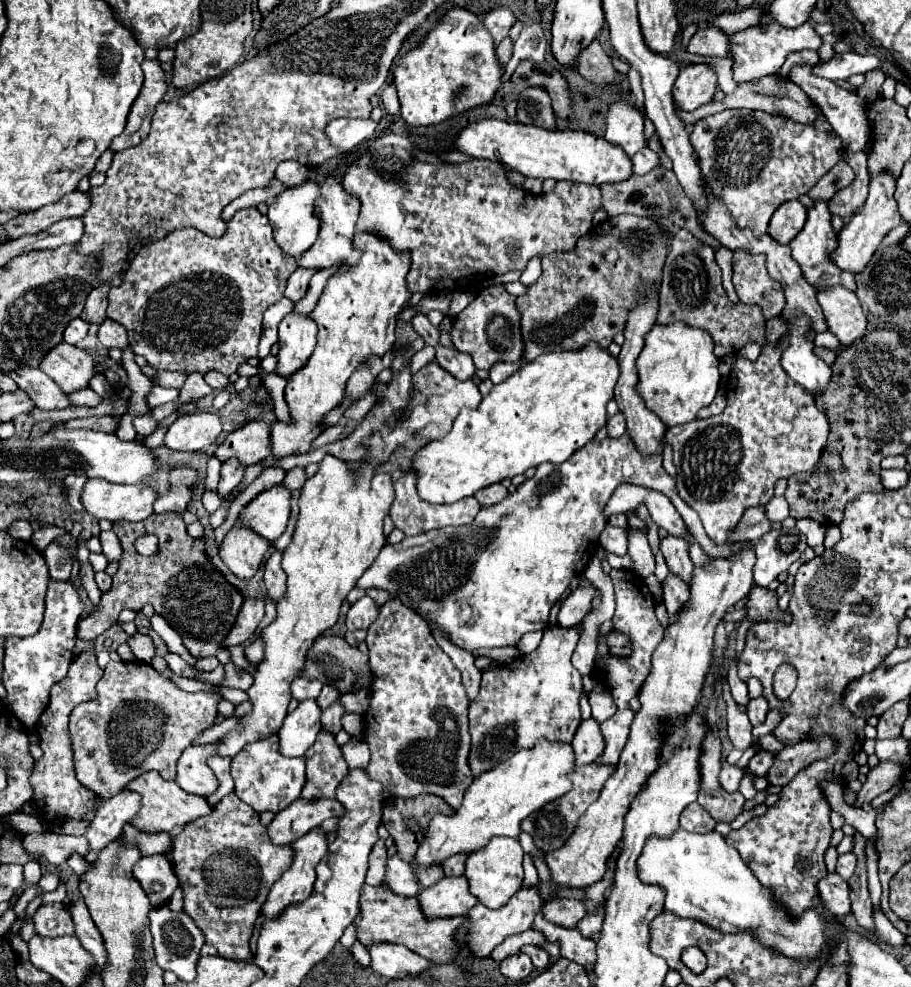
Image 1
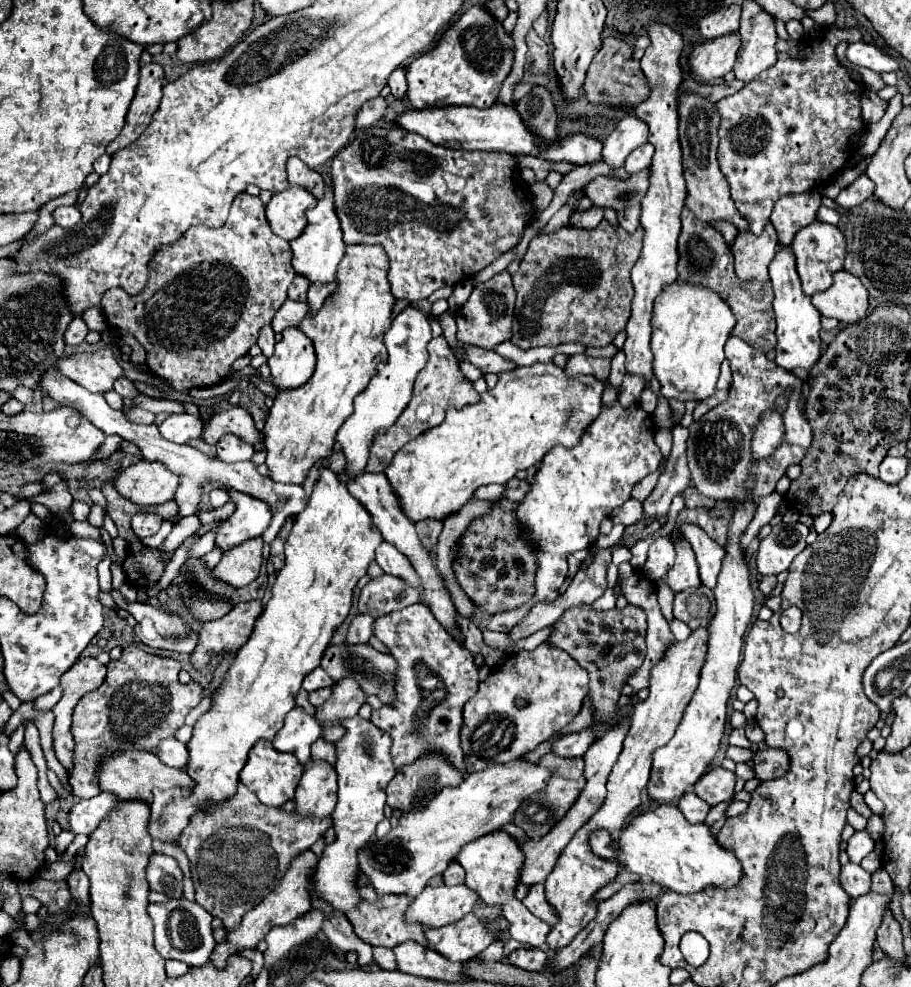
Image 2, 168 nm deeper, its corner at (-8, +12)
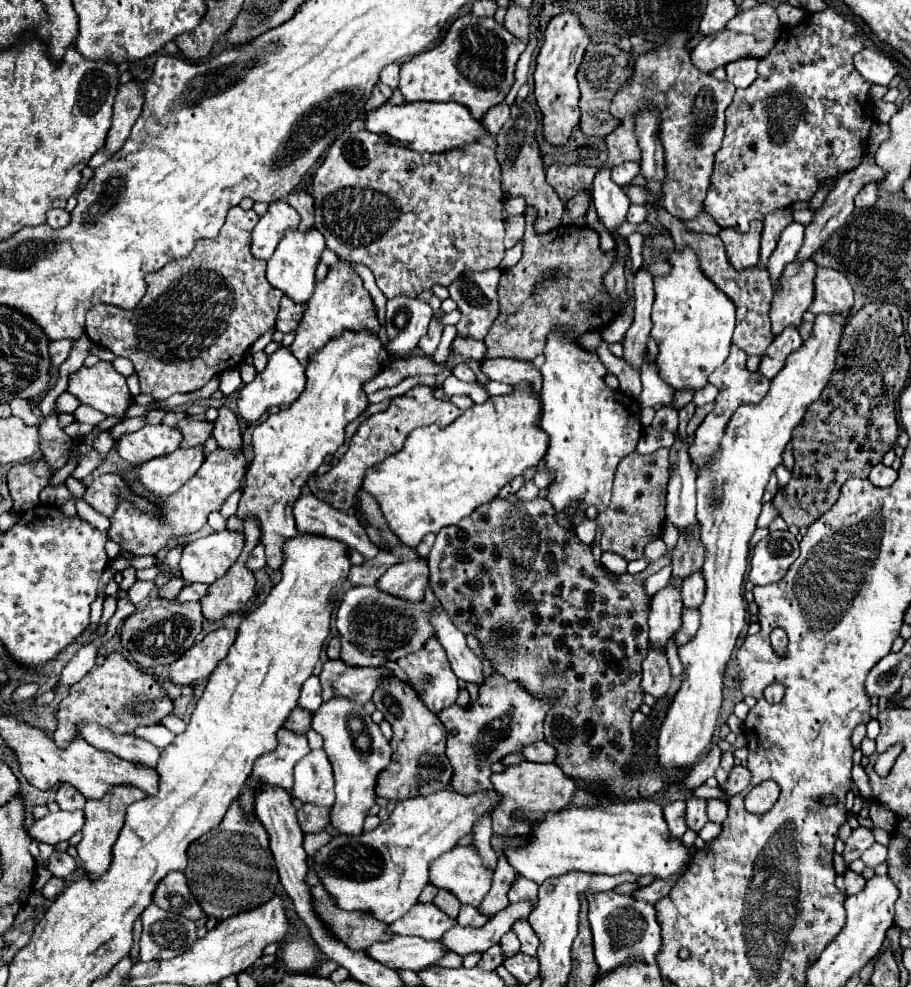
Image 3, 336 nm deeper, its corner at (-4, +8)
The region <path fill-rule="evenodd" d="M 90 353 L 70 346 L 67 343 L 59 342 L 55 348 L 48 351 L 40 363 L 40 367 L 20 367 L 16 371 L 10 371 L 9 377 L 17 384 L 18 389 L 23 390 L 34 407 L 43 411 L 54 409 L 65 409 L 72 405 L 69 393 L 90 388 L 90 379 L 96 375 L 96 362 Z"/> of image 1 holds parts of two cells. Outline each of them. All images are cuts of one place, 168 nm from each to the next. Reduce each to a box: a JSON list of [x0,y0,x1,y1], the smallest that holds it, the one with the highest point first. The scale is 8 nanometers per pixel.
[[38,342,96,394],[9,367,72,411]]

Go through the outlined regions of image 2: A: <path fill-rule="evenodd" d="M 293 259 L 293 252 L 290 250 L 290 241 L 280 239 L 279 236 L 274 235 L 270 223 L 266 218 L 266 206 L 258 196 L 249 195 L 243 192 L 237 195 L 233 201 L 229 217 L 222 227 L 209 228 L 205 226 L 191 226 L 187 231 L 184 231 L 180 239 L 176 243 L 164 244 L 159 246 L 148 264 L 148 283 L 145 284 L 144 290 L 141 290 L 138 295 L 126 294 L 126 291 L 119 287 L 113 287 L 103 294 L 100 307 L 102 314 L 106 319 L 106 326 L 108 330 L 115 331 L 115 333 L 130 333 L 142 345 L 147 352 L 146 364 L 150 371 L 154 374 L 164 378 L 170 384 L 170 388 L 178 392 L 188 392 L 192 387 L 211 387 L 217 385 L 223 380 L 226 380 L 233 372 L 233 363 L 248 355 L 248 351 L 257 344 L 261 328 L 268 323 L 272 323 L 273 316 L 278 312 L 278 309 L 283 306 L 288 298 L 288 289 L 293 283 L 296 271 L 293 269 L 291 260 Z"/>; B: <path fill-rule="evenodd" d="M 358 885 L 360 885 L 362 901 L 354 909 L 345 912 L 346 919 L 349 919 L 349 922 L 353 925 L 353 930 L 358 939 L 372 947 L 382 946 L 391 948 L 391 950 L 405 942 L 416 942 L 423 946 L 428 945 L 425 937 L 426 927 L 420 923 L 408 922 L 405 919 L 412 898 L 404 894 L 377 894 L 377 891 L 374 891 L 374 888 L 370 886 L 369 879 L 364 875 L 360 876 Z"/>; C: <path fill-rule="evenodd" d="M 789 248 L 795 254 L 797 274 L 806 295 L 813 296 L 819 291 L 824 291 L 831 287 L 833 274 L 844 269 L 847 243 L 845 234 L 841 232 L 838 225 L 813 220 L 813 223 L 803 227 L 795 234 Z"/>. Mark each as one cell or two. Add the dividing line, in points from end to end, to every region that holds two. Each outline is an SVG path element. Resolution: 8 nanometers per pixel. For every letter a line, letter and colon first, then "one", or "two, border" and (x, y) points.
A: one
B: one
C: one

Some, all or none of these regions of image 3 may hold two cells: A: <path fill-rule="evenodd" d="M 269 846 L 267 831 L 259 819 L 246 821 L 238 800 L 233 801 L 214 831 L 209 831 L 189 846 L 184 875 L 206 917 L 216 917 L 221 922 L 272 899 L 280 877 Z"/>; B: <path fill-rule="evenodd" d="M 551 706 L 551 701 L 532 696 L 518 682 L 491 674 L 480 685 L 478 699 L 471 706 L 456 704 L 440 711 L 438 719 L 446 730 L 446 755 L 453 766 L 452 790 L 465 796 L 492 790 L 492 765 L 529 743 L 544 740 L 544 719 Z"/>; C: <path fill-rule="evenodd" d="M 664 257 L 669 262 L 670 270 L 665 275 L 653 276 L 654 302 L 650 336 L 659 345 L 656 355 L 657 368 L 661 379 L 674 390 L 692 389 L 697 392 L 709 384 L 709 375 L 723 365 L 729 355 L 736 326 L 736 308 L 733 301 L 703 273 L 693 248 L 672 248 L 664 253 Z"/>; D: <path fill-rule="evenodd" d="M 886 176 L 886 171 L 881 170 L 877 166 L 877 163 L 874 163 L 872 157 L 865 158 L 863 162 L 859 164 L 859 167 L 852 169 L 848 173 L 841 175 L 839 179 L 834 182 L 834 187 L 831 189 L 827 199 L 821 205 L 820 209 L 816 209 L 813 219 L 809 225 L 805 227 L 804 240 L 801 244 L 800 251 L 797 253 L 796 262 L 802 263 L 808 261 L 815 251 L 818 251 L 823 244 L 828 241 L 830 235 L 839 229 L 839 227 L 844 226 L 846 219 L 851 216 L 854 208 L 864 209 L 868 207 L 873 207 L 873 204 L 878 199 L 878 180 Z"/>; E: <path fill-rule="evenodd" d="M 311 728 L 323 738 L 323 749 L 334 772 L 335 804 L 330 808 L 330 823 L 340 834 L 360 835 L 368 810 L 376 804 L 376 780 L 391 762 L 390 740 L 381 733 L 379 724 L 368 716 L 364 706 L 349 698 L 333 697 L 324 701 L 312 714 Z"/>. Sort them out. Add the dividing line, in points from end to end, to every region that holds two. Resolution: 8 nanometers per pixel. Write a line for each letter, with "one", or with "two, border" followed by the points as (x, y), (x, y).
A: one
B: one
C: one
D: two, border (875, 184), (868, 182), (856, 193), (853, 200), (854, 207)
E: one

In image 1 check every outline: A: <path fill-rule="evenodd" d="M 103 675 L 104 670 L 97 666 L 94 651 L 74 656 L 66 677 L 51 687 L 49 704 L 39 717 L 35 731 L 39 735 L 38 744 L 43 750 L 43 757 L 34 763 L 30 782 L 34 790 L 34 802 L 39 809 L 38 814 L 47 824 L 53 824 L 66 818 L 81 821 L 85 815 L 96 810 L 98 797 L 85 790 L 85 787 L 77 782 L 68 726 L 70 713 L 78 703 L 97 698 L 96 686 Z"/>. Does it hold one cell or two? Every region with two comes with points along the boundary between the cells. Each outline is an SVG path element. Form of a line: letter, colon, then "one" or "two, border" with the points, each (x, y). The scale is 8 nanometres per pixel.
A: one

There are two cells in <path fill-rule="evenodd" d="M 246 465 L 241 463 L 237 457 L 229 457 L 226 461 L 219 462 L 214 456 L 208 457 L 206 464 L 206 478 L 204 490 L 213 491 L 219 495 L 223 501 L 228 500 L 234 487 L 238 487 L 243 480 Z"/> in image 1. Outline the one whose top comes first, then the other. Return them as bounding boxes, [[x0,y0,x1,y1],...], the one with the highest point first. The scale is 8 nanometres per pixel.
[[204,456,222,493],[218,457,246,500]]

